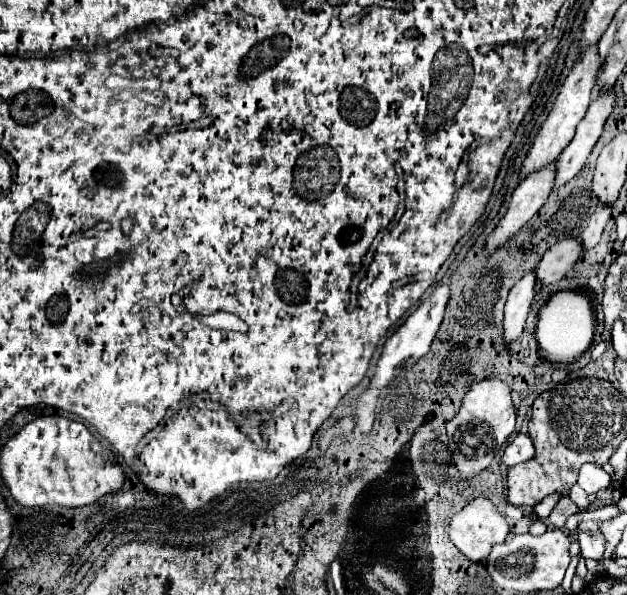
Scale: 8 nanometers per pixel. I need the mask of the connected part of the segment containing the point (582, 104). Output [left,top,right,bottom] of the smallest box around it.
[519,46,599,182]

